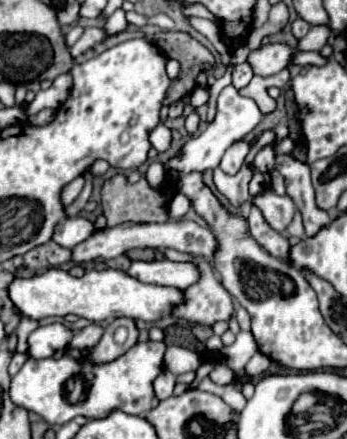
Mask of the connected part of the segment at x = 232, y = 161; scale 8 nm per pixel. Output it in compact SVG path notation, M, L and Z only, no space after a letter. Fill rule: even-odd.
M244 141L232 143L232 145L228 147L228 151L224 153L222 161L220 161L220 169L222 169L224 173L228 173L228 175L238 173L238 169L240 169L244 157L248 155L248 151L250 151L250 145L248 145L248 143L244 143Z

